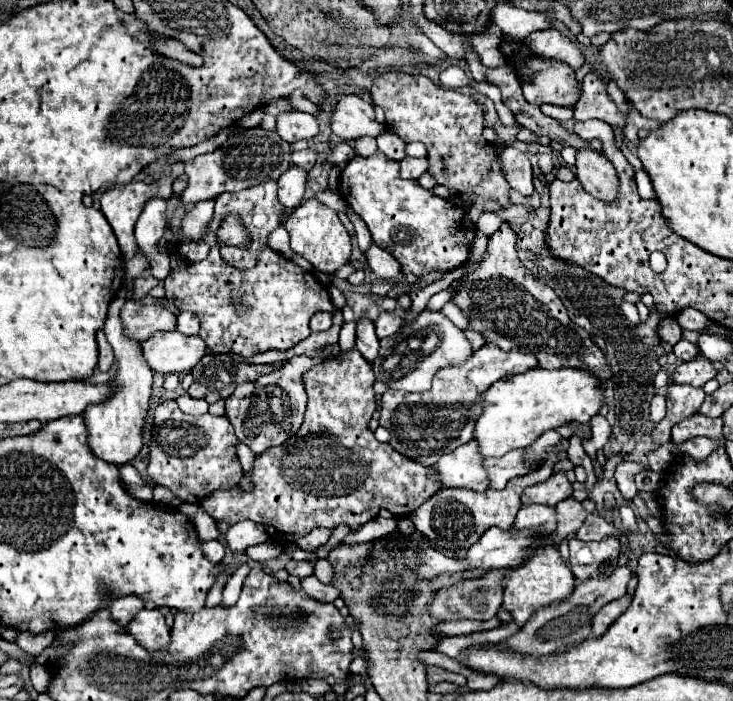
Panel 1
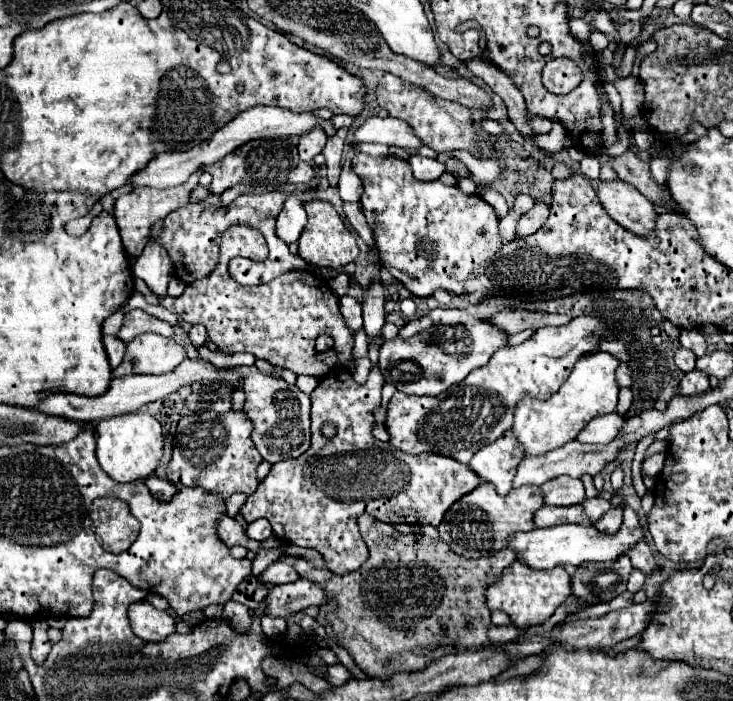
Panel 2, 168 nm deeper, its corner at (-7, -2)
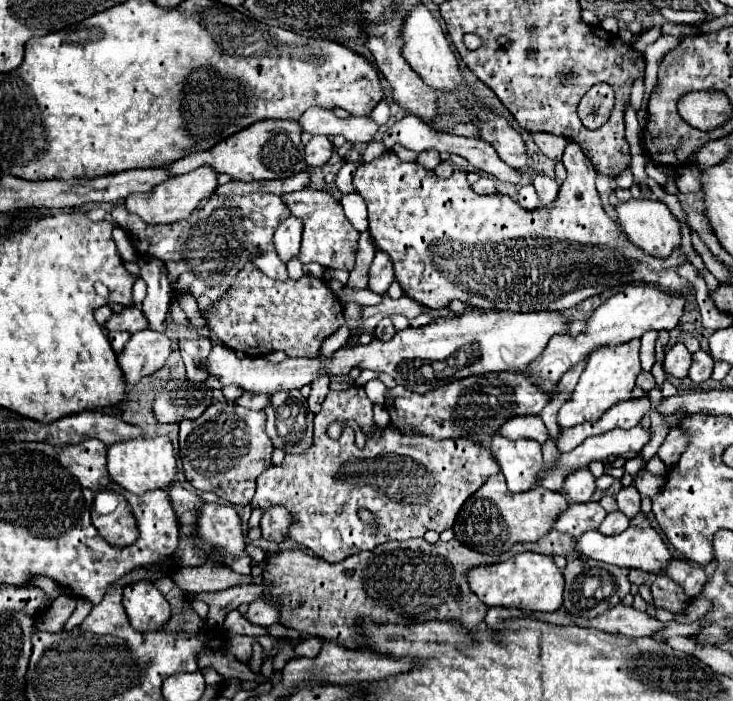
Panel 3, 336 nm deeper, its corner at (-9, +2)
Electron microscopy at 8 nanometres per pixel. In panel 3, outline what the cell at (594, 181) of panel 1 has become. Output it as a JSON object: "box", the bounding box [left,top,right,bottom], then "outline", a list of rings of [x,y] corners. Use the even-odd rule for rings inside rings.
{"box":[616,198,682,258],"outline":[[[630,198],[628,202],[622,202],[620,206],[616,206],[618,218],[628,234],[628,238],[642,248],[646,254],[654,256],[654,258],[666,258],[670,256],[670,252],[674,252],[674,248],[680,248],[680,240],[682,240],[682,230],[680,230],[680,222],[676,220],[676,216],[668,210],[668,206],[660,200],[634,200]]]}

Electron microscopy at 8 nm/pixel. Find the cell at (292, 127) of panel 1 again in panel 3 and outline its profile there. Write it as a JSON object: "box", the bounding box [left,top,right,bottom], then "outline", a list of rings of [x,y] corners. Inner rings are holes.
{"box":[306,136,334,166],"outline":[[[314,136],[306,144],[306,164],[308,166],[324,166],[334,154],[334,146],[326,136]]]}

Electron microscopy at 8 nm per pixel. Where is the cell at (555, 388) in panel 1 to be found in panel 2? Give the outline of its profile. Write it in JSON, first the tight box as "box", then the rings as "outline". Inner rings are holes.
{"box":[510,352,618,456],"outline":[[[596,352],[584,356],[572,368],[568,380],[560,386],[560,390],[548,400],[536,400],[534,396],[524,396],[516,402],[514,424],[510,432],[516,436],[520,446],[524,448],[524,456],[540,456],[566,444],[578,436],[578,432],[596,416],[616,412],[618,404],[618,384],[614,380],[614,372],[618,368],[618,360],[606,352]]]}

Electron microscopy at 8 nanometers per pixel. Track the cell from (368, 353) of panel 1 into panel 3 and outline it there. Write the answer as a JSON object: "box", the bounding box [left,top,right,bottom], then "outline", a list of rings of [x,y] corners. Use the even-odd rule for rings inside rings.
{"box":[368,248,394,294],"outline":[[[376,248],[374,260],[370,264],[370,282],[368,282],[368,288],[372,292],[376,292],[376,294],[384,294],[392,282],[394,282],[392,260],[390,260],[390,256],[386,256],[386,252]]]}

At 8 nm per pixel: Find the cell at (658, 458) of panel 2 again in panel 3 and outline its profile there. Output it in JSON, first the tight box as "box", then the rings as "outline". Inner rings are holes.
{"box":[658,428,690,468],"outline":[[[674,428],[674,430],[668,434],[668,438],[664,440],[664,444],[660,446],[658,456],[662,458],[662,462],[664,462],[668,468],[672,468],[672,466],[680,460],[682,452],[686,450],[686,444],[690,444],[690,434],[688,434],[688,432],[682,432],[682,428]]]}

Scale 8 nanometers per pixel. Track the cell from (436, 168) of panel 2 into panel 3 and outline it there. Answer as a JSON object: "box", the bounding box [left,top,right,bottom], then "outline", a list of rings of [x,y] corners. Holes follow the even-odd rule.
{"box":[418,150,440,170],"outline":[[[430,150],[430,152],[420,152],[418,164],[424,166],[426,170],[434,170],[434,168],[440,164],[440,154],[434,152],[434,150]]]}

